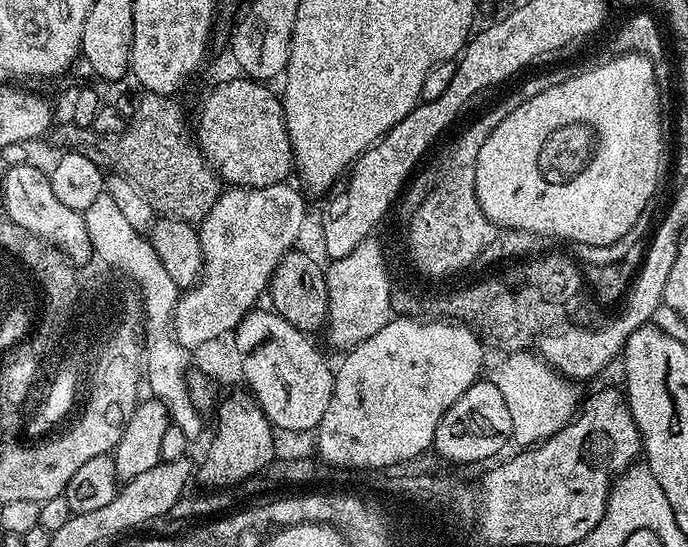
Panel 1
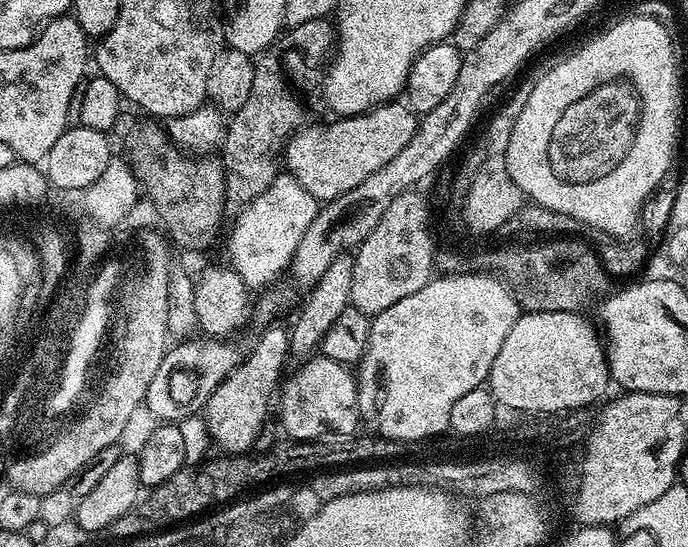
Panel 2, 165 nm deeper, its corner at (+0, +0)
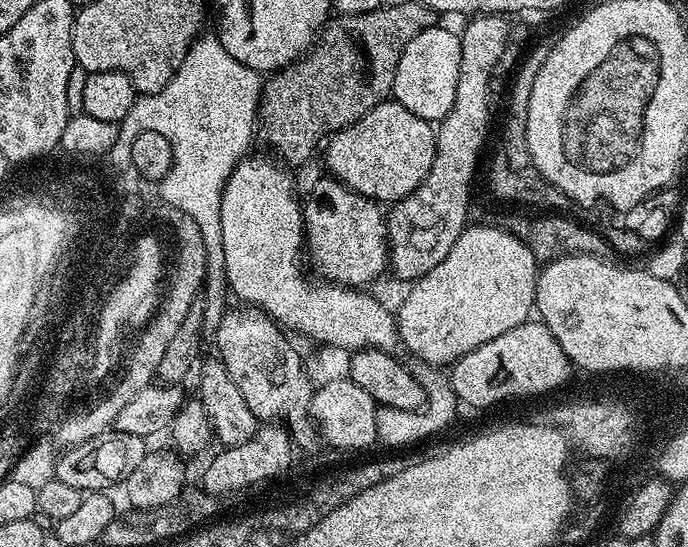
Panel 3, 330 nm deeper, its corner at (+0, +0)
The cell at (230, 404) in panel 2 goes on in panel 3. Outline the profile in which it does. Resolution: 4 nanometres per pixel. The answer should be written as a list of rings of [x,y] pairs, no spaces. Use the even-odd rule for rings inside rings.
[[[322,178],[314,190],[306,193],[302,211],[306,252],[311,267],[313,264],[323,279],[360,290],[386,272],[389,267],[388,221],[385,209],[377,201],[350,190],[341,180]]]

